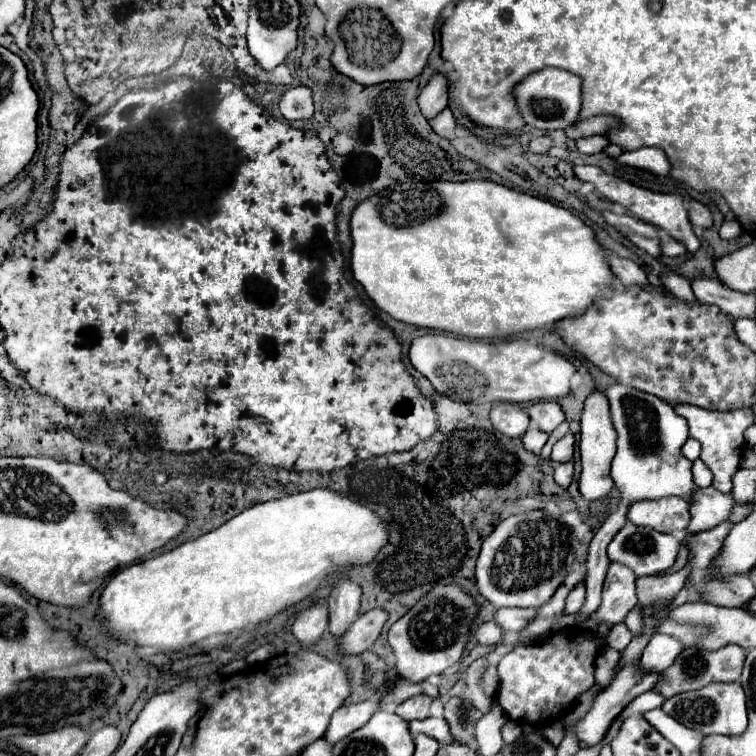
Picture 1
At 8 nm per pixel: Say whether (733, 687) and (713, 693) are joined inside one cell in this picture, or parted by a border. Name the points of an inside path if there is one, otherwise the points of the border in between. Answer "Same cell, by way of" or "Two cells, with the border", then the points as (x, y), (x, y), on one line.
Same cell, by way of (713, 691)

